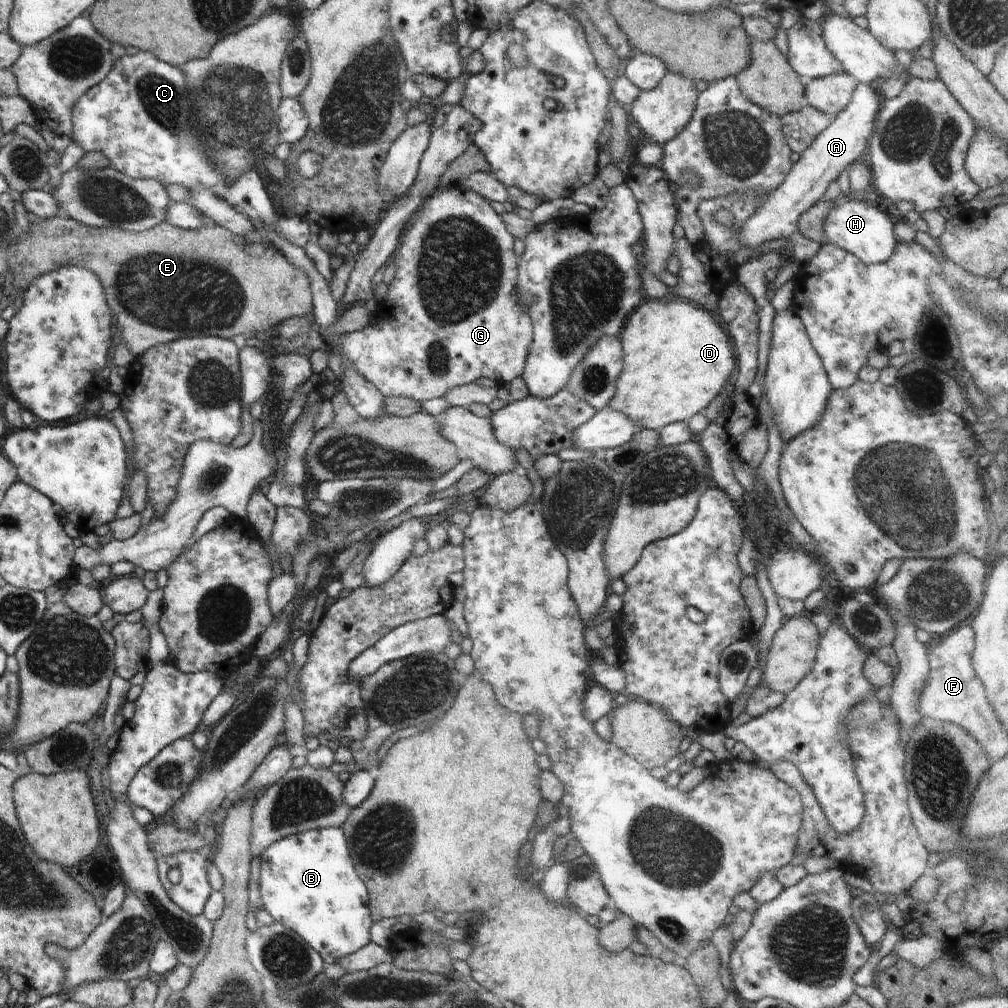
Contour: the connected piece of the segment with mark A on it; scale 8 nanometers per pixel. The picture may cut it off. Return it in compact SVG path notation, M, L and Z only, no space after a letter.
M858 82L851 101L843 105L841 111L831 123L812 141L812 144L794 159L790 172L784 177L782 184L770 192L768 200L743 222L736 230L736 239L744 246L756 247L767 240L789 238L791 247L788 251L798 264L807 263L818 251L820 244L803 237L799 233L799 218L811 206L814 206L832 181L852 164L869 145L874 132L875 120L878 118L882 100L876 90L876 84Z

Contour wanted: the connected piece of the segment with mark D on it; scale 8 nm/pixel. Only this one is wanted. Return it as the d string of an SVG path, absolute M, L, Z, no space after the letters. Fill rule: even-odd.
M650 300L650 302L643 302L640 306L637 306L629 314L623 326L623 330L620 332L619 338L623 348L623 359L625 361L621 374L615 384L614 396L610 399L608 406L605 408L624 413L627 417L630 417L630 420L637 423L641 429L652 429L655 431L664 428L668 423L678 421L688 423L694 414L698 414L700 410L704 410L716 396L722 394L725 385L728 383L728 378L730 378L730 374L732 374L732 370L734 370L734 364L736 363L736 351L734 350L734 346L730 344L731 340L729 340L724 330L720 328L714 318L714 314L703 307L696 306L693 302L684 303L683 301L678 302L678 300L676 300L676 302L655 302Z

